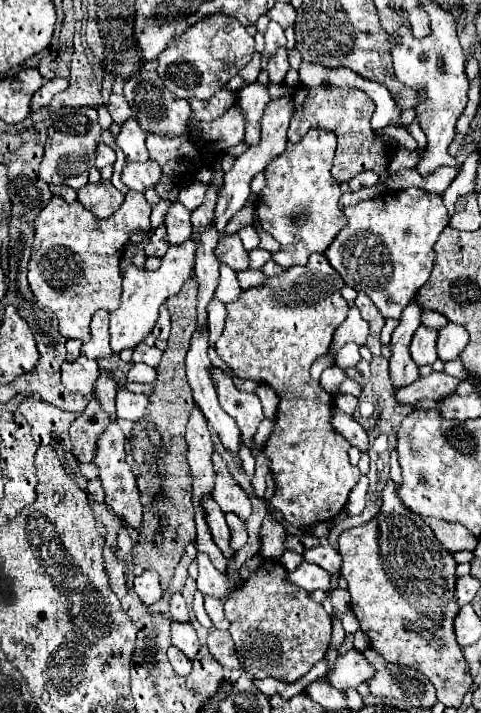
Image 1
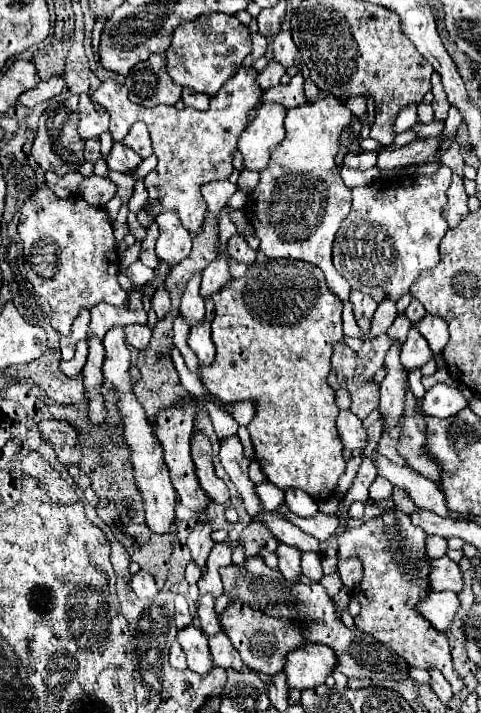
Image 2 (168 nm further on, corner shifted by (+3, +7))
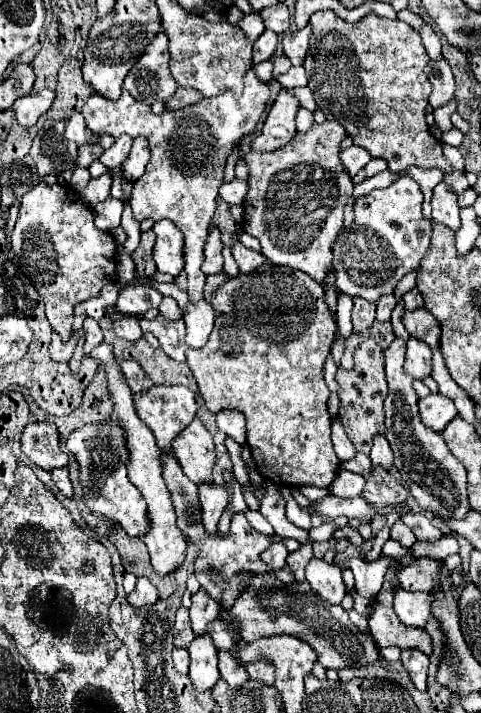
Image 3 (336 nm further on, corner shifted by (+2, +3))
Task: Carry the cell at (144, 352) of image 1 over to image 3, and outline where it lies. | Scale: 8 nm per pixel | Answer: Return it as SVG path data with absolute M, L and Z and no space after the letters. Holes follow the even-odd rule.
M114 309L114 321L112 321L112 327L114 327L114 333L116 337L120 339L126 339L130 343L134 343L136 339L142 337L142 329L138 325L138 317L136 315L124 315L120 313L118 309Z

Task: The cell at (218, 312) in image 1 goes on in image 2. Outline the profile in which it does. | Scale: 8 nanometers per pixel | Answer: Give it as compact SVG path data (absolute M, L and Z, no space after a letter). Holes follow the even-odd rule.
M217 257L213 261L213 265L209 265L203 271L203 279L201 279L201 297L213 297L217 291L221 291L227 281L231 279L229 273L229 261L225 257Z

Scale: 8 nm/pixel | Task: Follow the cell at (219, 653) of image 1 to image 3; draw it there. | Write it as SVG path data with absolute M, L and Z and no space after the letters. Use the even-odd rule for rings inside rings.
M220 651L218 659L220 659L220 675L230 687L240 687L248 679L246 669L230 655L230 651Z

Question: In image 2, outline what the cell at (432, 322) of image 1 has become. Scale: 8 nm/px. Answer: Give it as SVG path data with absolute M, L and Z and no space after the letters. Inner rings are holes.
M411 301L411 305L407 307L407 311L405 311L405 315L407 315L407 319L411 321L411 323L417 323L417 321L421 321L421 317L425 317L427 313L425 313L425 307L419 303L419 301Z

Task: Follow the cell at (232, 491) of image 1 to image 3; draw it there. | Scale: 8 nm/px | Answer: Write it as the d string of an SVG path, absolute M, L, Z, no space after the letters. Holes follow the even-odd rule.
M198 417L182 431L182 435L176 437L172 451L190 481L194 481L196 485L210 481L216 449L210 431Z

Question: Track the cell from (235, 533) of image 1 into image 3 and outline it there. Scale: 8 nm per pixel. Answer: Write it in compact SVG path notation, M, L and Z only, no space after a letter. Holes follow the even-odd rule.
M200 589L196 595L192 595L192 607L190 607L190 619L192 619L192 631L196 635L206 633L206 625L214 621L218 615L220 605L214 601L204 589Z

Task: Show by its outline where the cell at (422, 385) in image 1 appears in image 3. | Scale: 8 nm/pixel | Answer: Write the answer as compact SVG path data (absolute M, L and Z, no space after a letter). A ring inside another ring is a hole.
M356 453L356 457L354 457L352 461L344 461L340 467L342 467L342 469L348 469L348 471L354 471L354 473L364 475L364 473L368 473L368 471L370 471L372 461L370 461L370 457L366 457L364 453Z

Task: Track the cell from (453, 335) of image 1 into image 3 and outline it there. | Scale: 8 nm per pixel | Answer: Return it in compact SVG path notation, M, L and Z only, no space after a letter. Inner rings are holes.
M418 307L414 311L404 309L402 323L404 323L406 331L412 337L426 341L430 347L438 345L438 341L440 341L440 325L426 307Z

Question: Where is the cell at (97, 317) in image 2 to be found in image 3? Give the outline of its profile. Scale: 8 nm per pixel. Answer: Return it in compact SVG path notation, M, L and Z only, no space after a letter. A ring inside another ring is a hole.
M140 317L140 327L144 331L152 331L156 335L156 339L160 341L160 347L164 349L164 353L168 357L172 357L174 361L186 361L188 345L184 343L186 327L184 327L182 319L166 321L164 317L156 317L156 319L148 321L148 319Z

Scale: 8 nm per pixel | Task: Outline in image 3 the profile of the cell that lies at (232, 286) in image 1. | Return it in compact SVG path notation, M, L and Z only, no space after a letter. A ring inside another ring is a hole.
M234 179L230 183L222 183L220 187L220 197L228 203L228 205L238 205L244 201L244 195L248 193L248 183L244 179Z

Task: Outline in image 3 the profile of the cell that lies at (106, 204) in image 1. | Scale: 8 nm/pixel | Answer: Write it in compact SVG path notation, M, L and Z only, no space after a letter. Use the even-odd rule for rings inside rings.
M100 175L96 179L90 179L90 183L80 191L80 197L86 205L94 207L96 203L104 201L108 195L110 195L110 175Z

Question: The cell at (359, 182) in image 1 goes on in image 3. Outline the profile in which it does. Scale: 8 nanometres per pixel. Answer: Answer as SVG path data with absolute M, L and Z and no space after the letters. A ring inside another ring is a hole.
M352 145L352 147L344 149L344 151L340 151L340 159L342 159L344 167L348 169L350 177L354 177L372 157L370 157L370 153L366 153L366 149Z

